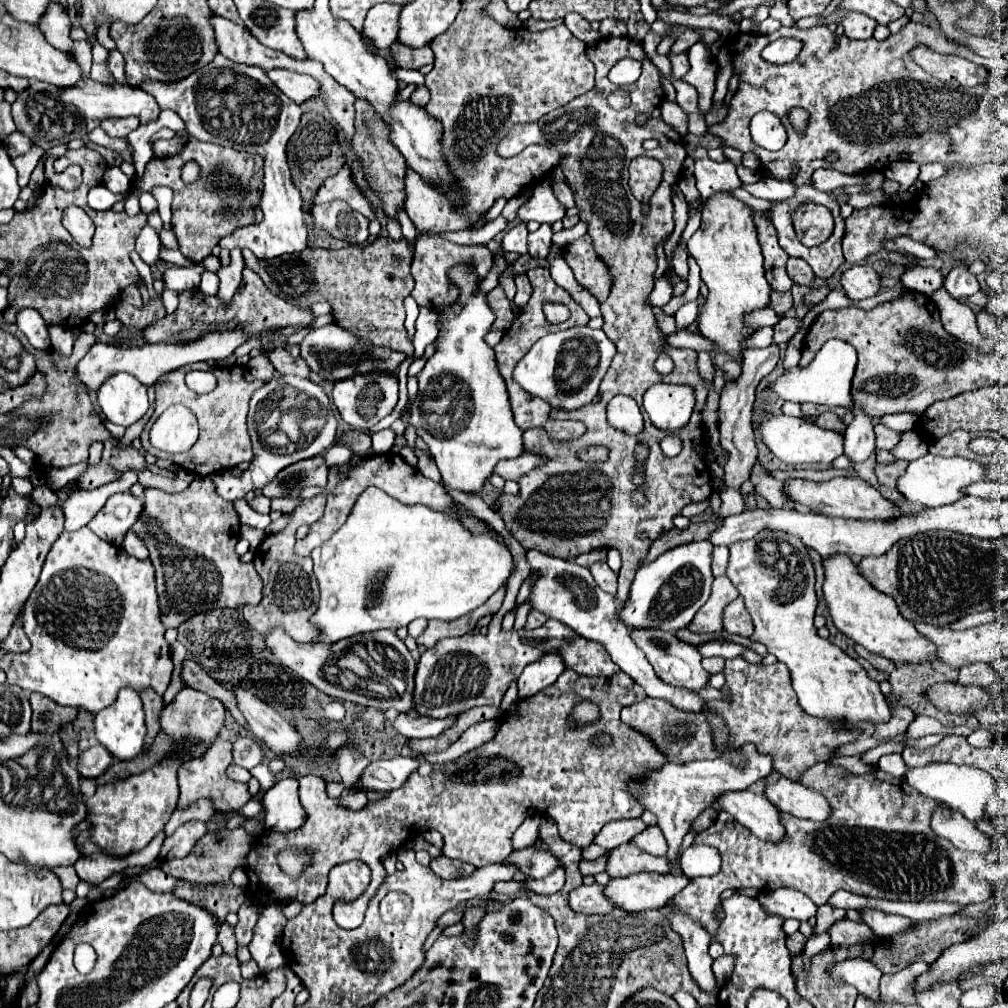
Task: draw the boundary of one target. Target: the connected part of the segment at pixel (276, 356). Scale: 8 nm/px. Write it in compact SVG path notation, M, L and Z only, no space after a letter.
M284 348L272 350L272 354L268 354L268 360L274 364L274 368L280 374L296 374L300 378L310 378L312 374L312 370L302 358L292 358Z

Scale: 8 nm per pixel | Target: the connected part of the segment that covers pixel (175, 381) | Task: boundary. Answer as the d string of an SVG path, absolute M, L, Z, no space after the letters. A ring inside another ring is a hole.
M198 364L198 370L210 370L210 372L216 372L216 378L218 378L218 386L210 392L210 394L204 394L204 396L198 396L196 392L188 390L186 382L184 382L184 376L186 372L190 372L192 368L178 368L178 370L172 370L172 372L166 372L164 376L160 376L160 380L154 384L156 388L156 404L154 404L154 414L152 418L146 422L142 434L140 434L140 440L142 440L142 446L146 448L146 452L150 452L152 456L156 458L168 458L172 460L174 464L178 464L180 468L196 474L196 476L208 476L208 474L214 474L214 472L220 472L220 468L234 468L236 464L242 462L250 462L254 457L252 450L252 443L250 436L248 436L248 430L246 430L246 414L248 414L248 400L250 396L254 394L254 390L258 390L264 382L262 380L256 380L252 378L252 374L248 372L248 368L242 368L242 366L200 366ZM170 404L184 404L186 408L190 408L196 418L198 418L198 424L200 424L200 438L198 442L184 454L170 454L170 452L162 452L154 446L150 446L150 440L148 440L148 432L150 432L150 426L152 422L156 420L156 416L160 416L162 410L166 410Z

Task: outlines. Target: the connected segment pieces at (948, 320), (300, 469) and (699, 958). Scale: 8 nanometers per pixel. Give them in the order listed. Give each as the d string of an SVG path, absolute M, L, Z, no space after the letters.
M938 288L932 294L932 300L940 308L942 324L946 328L946 332L962 338L964 342L978 346L978 350L982 350L986 354L992 351L991 342L985 339L979 330L976 330L974 312L970 310L968 304L962 304L956 298L948 296L946 288Z
M312 456L308 460L300 460L296 464L290 464L284 468L276 478L262 488L264 496L268 498L300 498L300 492L310 486L326 486L326 476L328 476L328 466L324 462L324 456Z
M668 904L666 910L668 910L668 918L672 922L672 928L676 932L680 932L680 936L684 940L688 970L690 970L692 978L698 982L698 986L704 992L718 994L720 986L718 986L714 972L712 972L714 958L708 954L708 944L712 938L704 932L704 928L700 928L700 924L692 924L692 920L684 920L684 916L670 916L672 904Z

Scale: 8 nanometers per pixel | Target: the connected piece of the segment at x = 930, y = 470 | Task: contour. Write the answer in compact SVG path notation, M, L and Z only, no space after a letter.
M926 454L918 460L912 460L904 472L904 476L900 476L898 480L898 490L906 496L908 502L912 502L914 506L942 506L942 504L954 504L960 498L964 498L964 488L970 486L972 482L978 480L986 480L986 470L988 464L980 464L976 460L968 460L964 456L934 456L934 454Z

